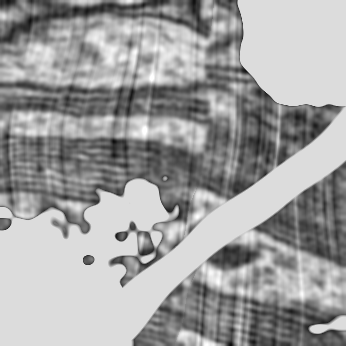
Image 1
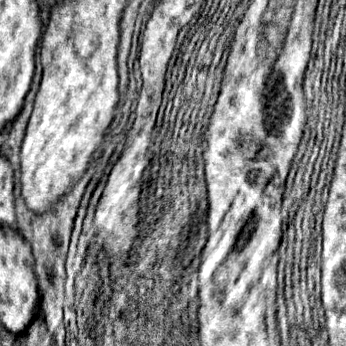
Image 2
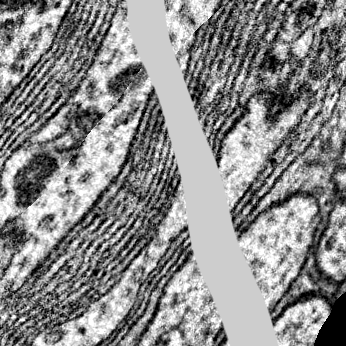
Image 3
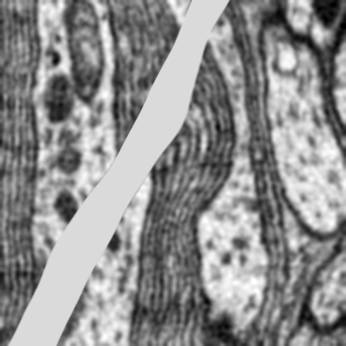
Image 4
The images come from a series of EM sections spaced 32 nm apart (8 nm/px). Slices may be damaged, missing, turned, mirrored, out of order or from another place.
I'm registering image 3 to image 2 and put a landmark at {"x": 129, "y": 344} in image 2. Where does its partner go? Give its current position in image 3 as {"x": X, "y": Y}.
{"x": 281, "y": 33}

